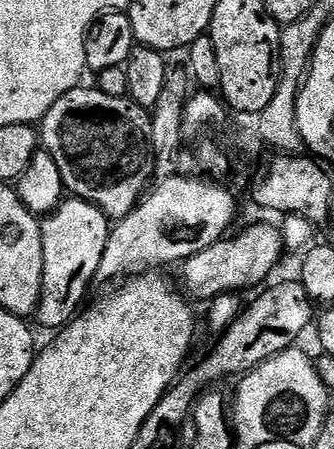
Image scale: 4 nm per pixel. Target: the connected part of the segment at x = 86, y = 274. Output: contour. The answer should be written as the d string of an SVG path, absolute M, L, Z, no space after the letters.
M70 197L68 200L62 201L61 205L48 215L41 222L41 239L43 240L43 288L41 289L41 303L37 306L37 312L35 315L36 321L41 321L47 329L53 330L52 332L60 331L62 328L69 325L74 318L77 317L79 311L82 309L83 303L81 301L85 298L85 293L89 290L89 285L94 285L97 277L97 269L99 268L99 260L103 260L103 252L107 248L107 240L109 239L109 232L111 229L111 219L101 211L97 206L91 205L89 202L85 202L81 198Z

